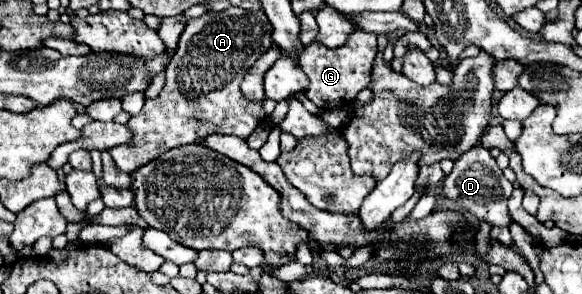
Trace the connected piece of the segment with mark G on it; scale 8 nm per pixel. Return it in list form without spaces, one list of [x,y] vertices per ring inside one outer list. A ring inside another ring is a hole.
[[[364,30],[352,32],[350,40],[344,46],[332,50],[322,46],[320,42],[312,42],[310,46],[306,46],[300,58],[300,66],[310,80],[306,88],[306,96],[320,110],[348,106],[356,98],[356,94],[370,82],[370,68],[374,58],[376,58],[376,36]]]

